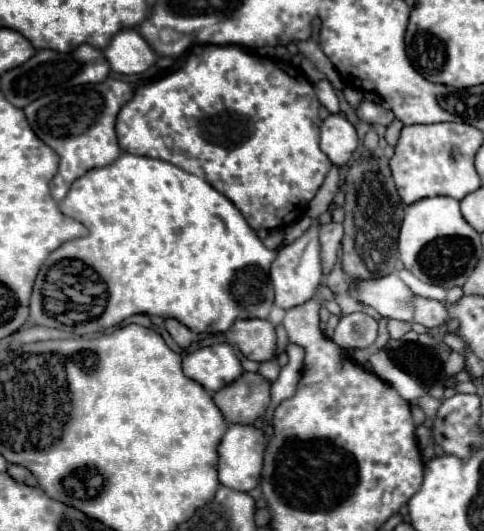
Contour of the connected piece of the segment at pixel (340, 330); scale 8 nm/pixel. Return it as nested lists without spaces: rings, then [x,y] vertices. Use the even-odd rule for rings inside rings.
[[[351,313],[339,319],[333,341],[343,349],[365,349],[377,339],[377,321],[371,315]]]

